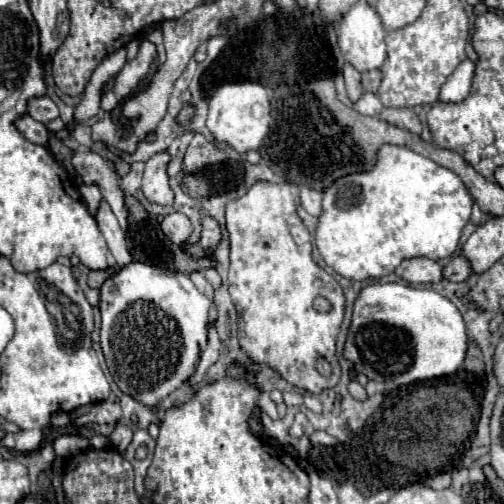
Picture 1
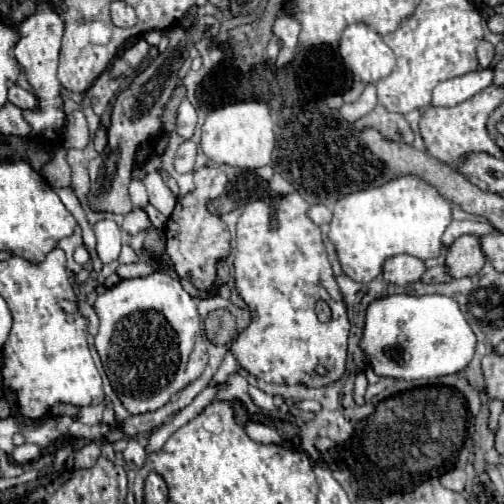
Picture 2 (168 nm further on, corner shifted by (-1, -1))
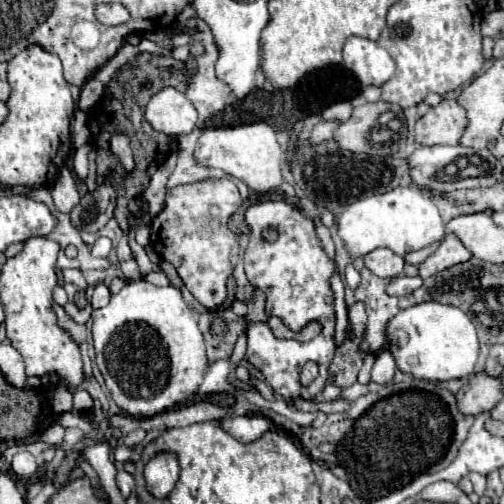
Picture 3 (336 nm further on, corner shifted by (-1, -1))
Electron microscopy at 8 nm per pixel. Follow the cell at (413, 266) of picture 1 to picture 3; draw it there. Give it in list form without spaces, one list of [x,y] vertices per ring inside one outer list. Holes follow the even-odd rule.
[[[377,248],[375,252],[367,254],[365,258],[365,266],[379,278],[397,278],[403,268],[405,268],[405,258],[399,254],[393,254],[393,250],[387,248]]]

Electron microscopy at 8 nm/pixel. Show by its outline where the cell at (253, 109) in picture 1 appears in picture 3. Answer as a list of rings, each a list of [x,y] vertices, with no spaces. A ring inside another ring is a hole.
[[[267,122],[207,128],[203,130],[195,146],[195,158],[199,164],[221,168],[223,172],[243,180],[255,192],[269,192],[279,188],[279,184],[283,182],[279,168],[281,156],[283,152],[279,148],[275,130]]]

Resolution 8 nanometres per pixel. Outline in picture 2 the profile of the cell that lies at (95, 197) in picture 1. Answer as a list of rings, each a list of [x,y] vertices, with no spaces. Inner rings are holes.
[[[101,220],[93,228],[97,236],[97,254],[103,264],[117,260],[121,252],[121,228],[113,220]]]

